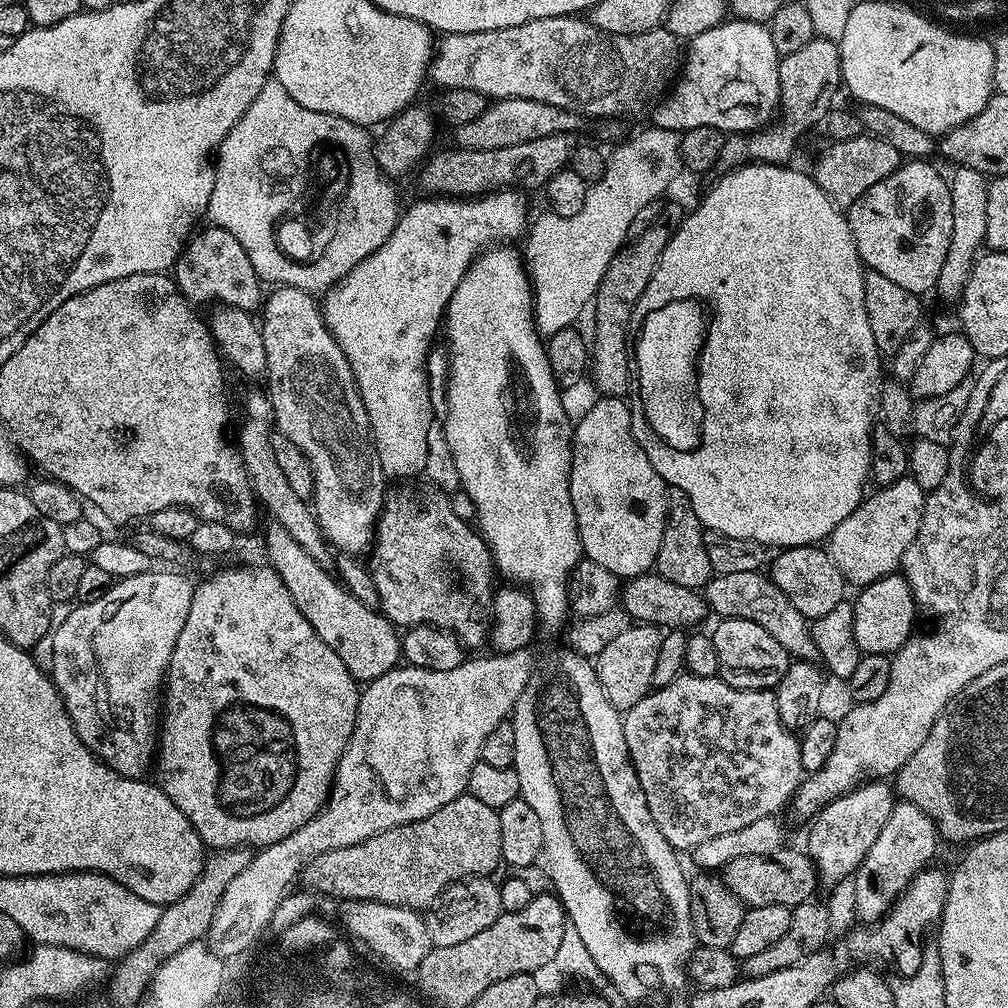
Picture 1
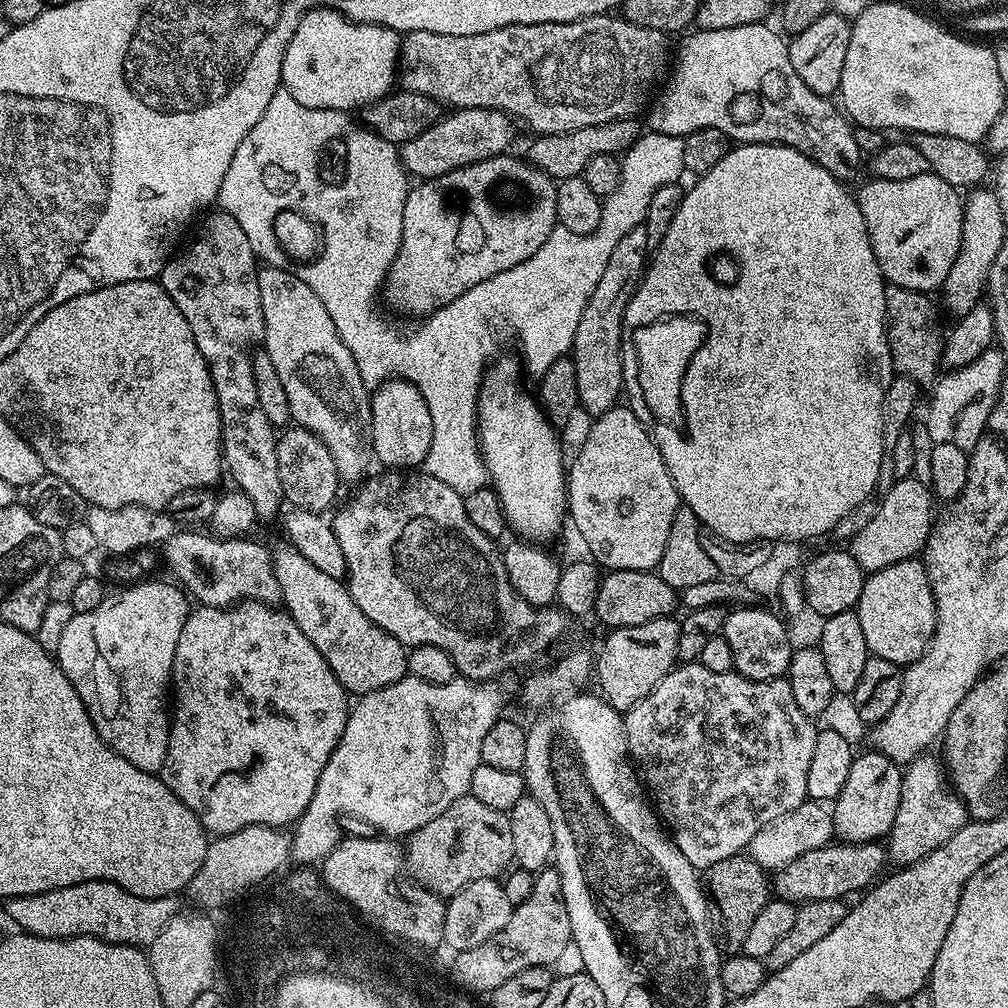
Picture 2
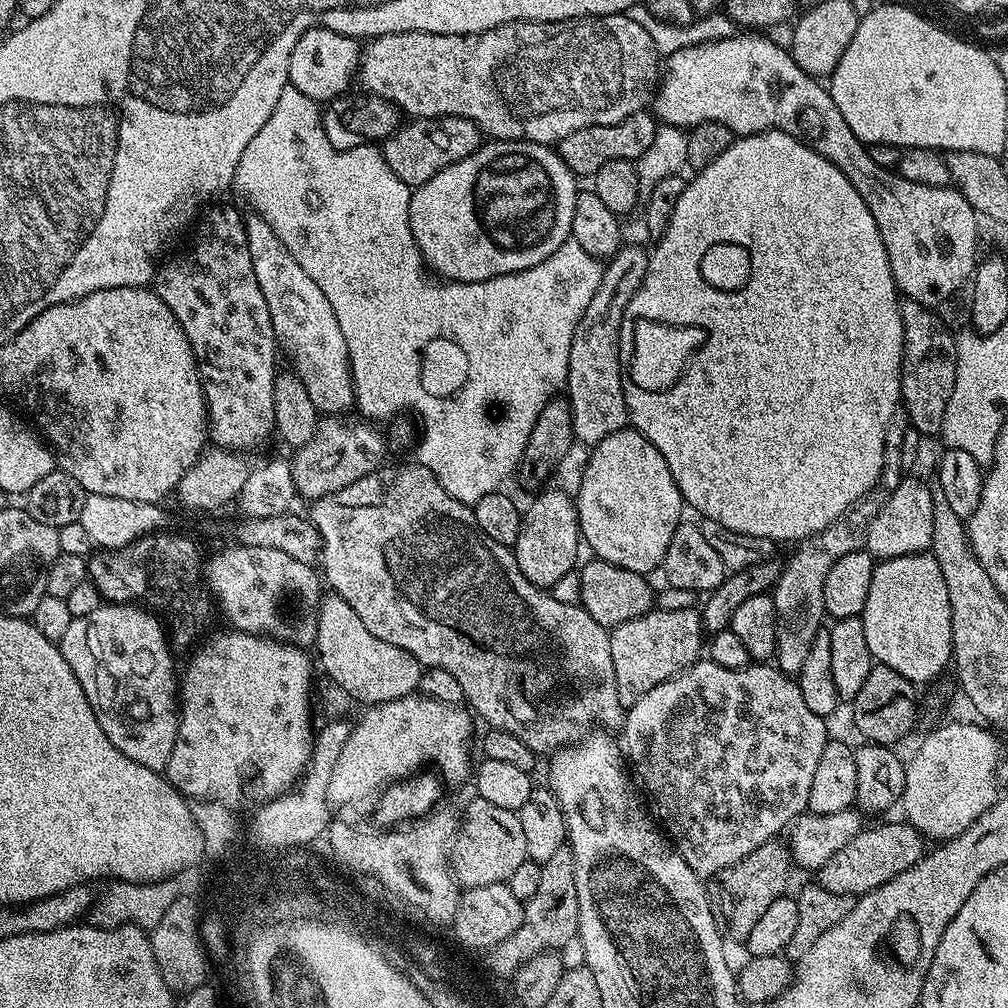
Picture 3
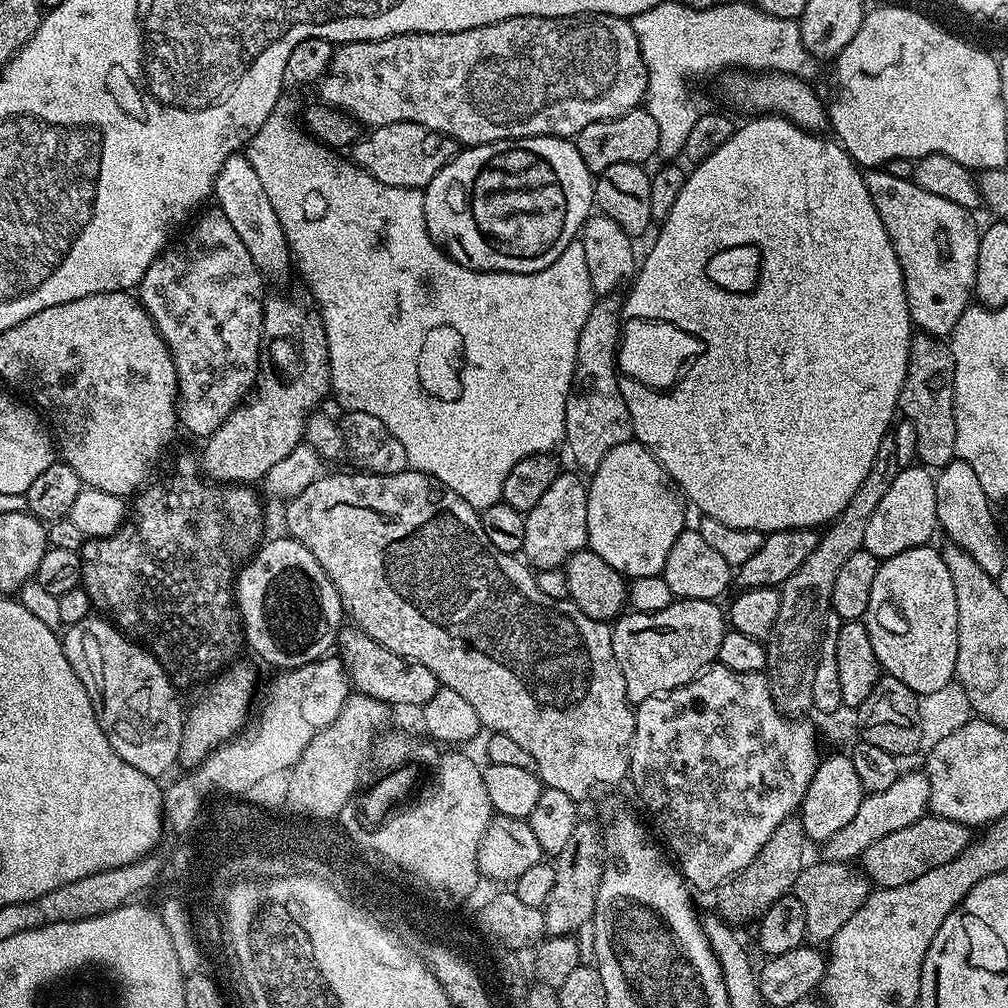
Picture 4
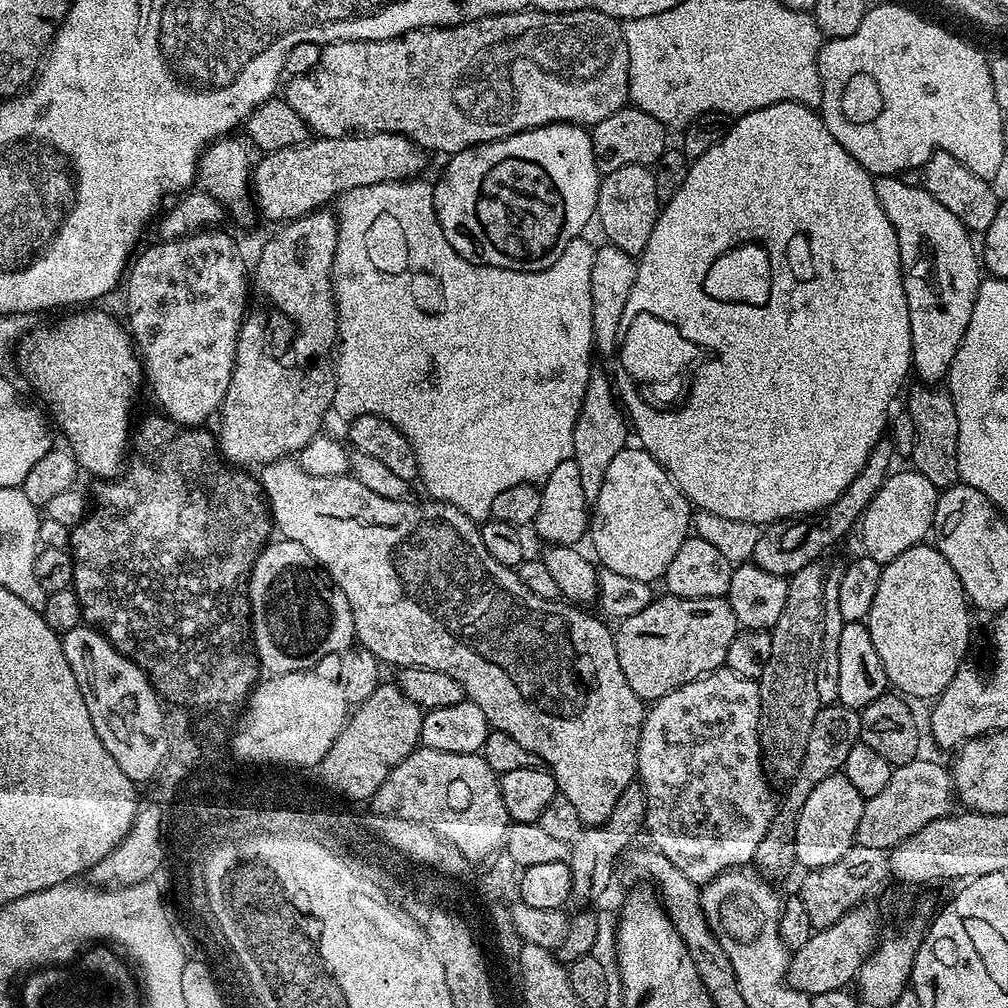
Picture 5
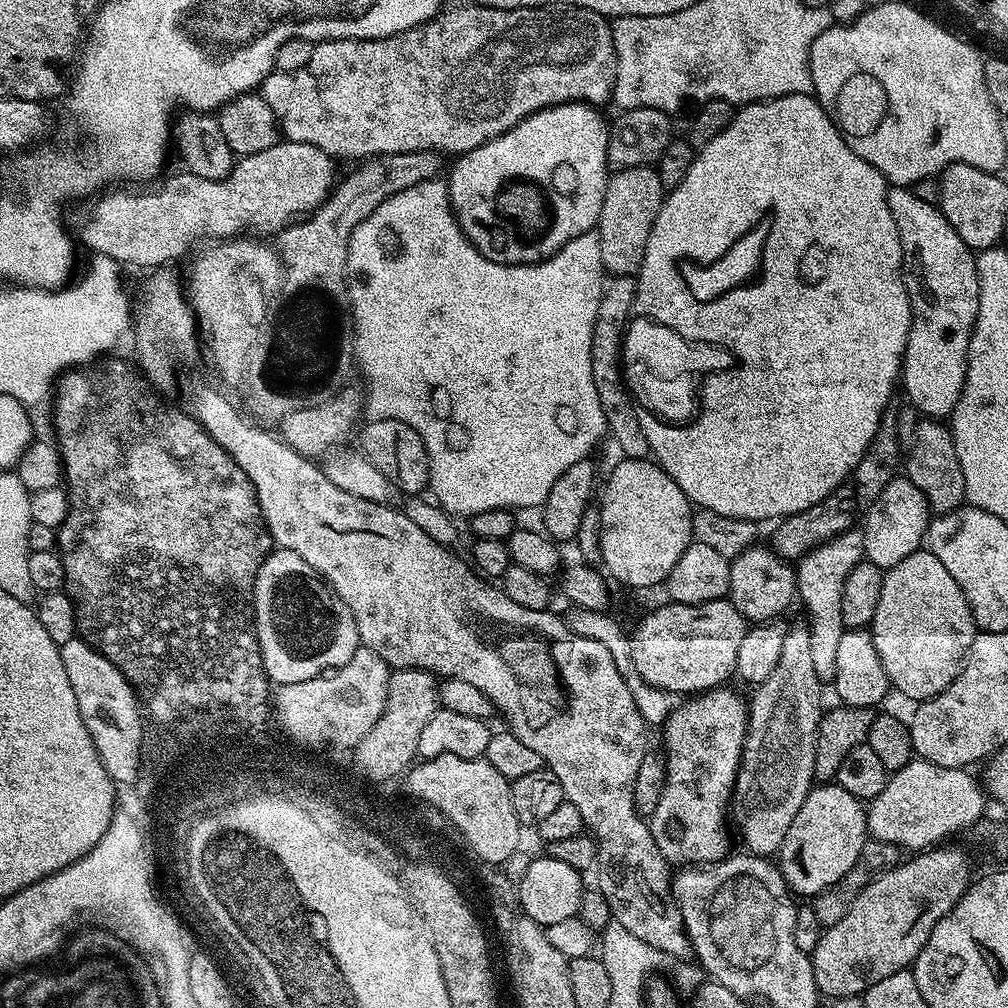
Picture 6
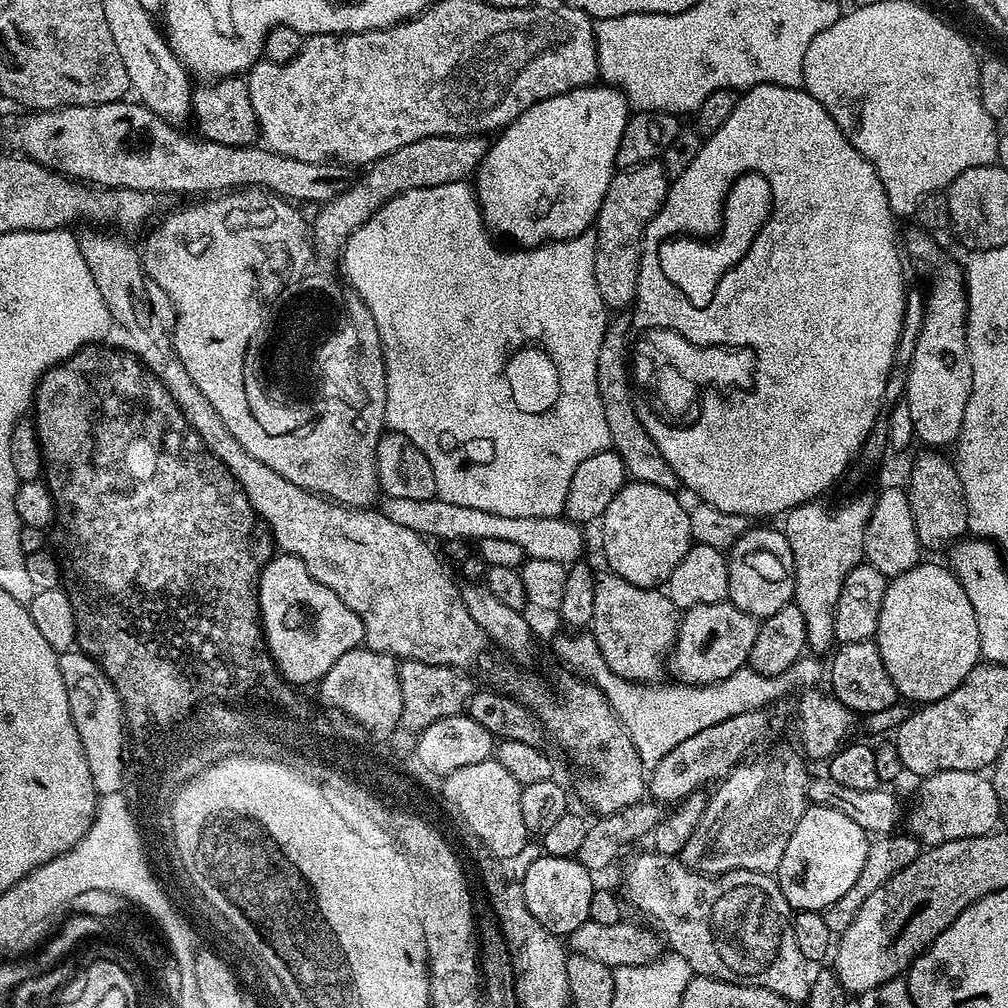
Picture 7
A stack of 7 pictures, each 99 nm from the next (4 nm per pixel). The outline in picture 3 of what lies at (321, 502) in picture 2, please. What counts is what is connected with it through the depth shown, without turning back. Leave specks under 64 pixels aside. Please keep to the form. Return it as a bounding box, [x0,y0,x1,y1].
[291,415,390,500]

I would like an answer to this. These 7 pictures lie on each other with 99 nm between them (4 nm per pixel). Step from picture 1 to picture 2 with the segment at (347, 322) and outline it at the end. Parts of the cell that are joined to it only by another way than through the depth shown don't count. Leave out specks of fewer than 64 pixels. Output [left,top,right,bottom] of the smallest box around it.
[372,155,557,470]

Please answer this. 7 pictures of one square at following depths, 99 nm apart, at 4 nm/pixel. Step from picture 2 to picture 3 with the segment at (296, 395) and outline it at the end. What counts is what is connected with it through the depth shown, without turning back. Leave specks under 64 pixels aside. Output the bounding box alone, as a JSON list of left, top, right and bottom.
[244,214,356,414]

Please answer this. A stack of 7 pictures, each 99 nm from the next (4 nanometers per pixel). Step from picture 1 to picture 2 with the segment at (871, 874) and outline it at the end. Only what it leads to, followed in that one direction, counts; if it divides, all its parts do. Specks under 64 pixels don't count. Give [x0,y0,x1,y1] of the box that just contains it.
[886,754,969,866]

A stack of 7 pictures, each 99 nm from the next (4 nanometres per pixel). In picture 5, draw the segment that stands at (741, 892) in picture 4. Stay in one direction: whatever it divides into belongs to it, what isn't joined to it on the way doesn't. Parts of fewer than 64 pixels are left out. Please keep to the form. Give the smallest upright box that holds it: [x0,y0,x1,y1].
[754,702,861,877]

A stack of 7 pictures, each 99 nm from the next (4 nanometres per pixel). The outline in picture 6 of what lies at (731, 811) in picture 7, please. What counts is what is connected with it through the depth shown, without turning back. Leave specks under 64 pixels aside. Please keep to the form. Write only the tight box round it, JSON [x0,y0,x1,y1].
[734,624,822,858]

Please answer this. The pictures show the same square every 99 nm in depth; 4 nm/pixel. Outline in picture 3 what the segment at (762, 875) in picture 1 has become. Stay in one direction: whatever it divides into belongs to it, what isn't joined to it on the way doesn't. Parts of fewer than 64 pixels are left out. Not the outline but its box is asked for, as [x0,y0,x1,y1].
[818,823,926,898]

